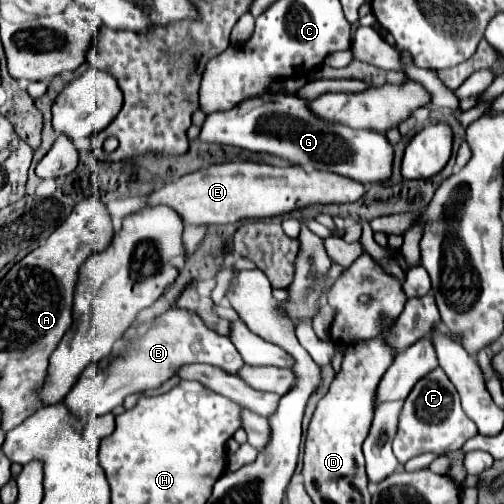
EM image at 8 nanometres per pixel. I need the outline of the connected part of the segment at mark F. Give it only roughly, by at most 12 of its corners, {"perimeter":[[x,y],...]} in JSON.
{"perimeter":[[444,370],[406,398],[392,450],[400,466],[458,450],[476,424]]}

